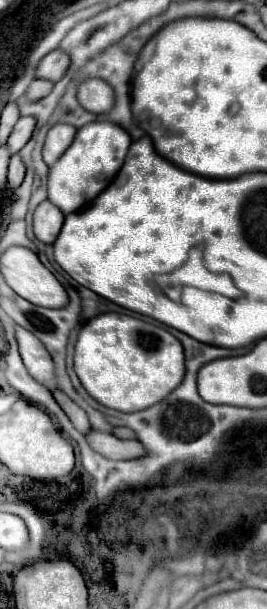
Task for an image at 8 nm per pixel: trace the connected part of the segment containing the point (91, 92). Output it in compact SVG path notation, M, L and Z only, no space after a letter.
M103 79L83 81L77 89L77 99L83 109L95 115L111 111L111 103L115 103L115 95L111 95L111 87L107 87Z

